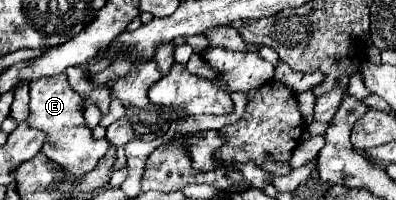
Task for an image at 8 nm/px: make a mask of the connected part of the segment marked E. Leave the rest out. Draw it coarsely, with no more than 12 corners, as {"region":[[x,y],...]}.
{"region":[[67,74],[29,82],[29,128],[71,180],[107,154]]}

